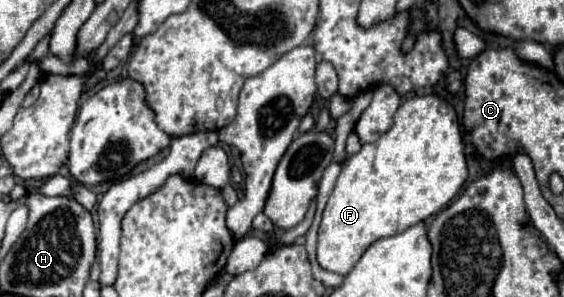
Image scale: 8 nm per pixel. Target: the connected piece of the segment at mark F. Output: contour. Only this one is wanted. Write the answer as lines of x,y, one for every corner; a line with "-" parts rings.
434,94
416,96
402,102
394,116
394,126
376,144
364,144
358,154
350,156
336,180
318,228
316,260
320,268
346,276
372,242
384,236
400,234
442,210
460,192
466,178
466,154
452,104

